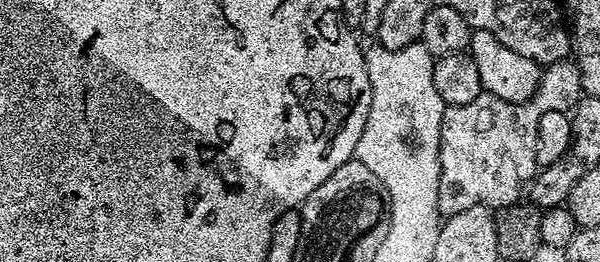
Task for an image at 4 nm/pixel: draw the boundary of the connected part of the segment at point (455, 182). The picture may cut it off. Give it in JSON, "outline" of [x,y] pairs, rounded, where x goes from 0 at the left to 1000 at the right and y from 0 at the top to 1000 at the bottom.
{"outline":[[[942,221],[905,263],[893,355],[877,389],[852,397],[803,359],[790,389],[777,389],[777,405],[748,408],[733,500],[728,779],[735,828],[783,802],[792,779],[832,802],[862,775],[868,760],[867,714],[873,718],[897,656],[890,588],[898,454],[912,424],[945,431],[968,366],[967,267]]]}

